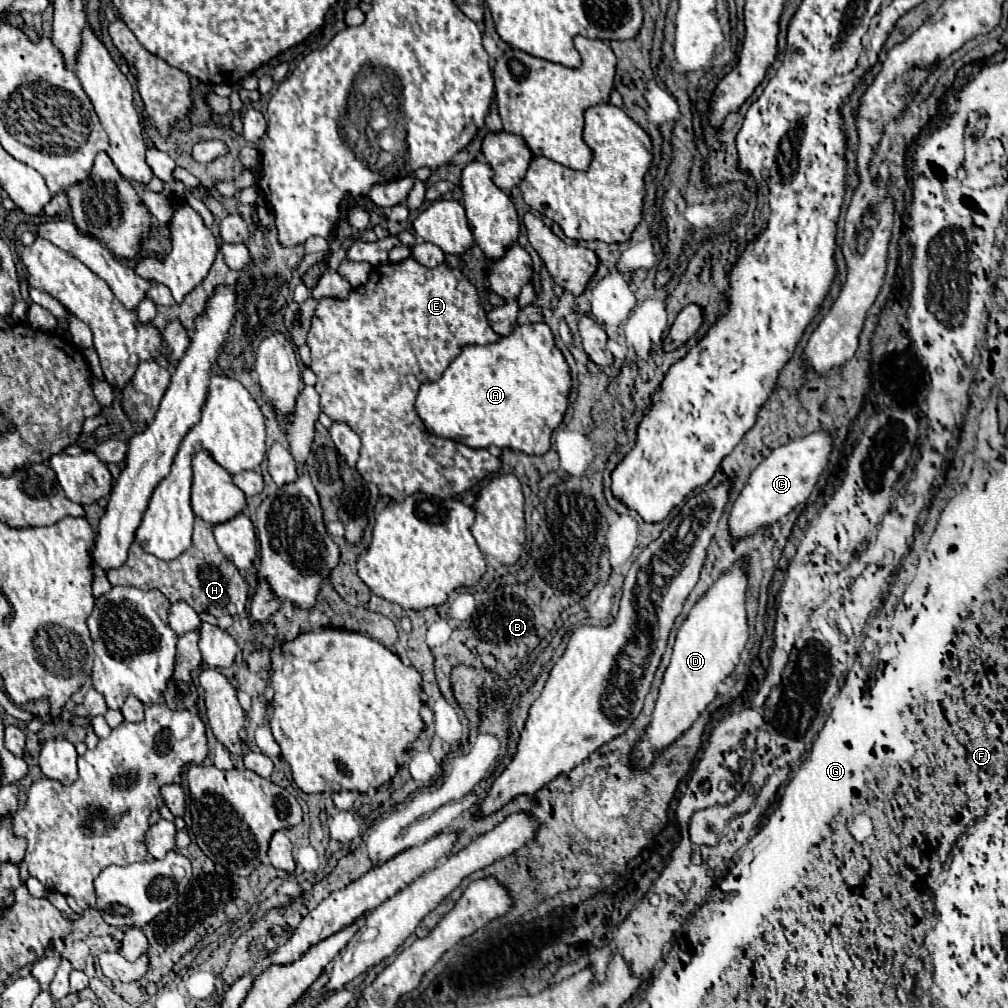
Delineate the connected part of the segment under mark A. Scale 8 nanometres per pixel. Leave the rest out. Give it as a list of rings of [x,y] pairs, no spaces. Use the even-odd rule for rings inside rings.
[[[545,323],[517,325],[509,335],[491,345],[467,345],[437,381],[425,381],[419,389],[415,411],[425,429],[441,439],[453,439],[467,447],[511,447],[527,455],[545,455],[551,449],[551,433],[563,421],[571,391],[569,367],[555,347]]]

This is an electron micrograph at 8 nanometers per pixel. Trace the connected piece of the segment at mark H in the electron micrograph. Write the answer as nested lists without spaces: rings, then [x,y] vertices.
[[[195,517],[193,545],[173,561],[161,561],[145,553],[137,543],[131,545],[127,561],[119,569],[109,569],[107,579],[111,585],[127,585],[135,589],[159,589],[171,603],[185,601],[197,613],[209,613],[215,617],[239,615],[245,611],[249,585],[243,573],[221,553],[213,537],[213,525]]]

